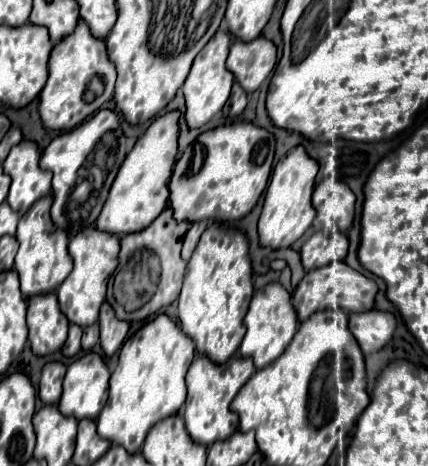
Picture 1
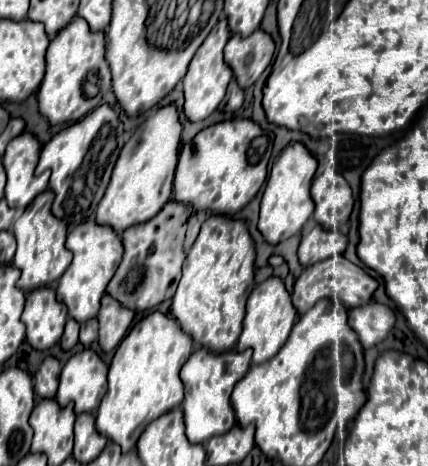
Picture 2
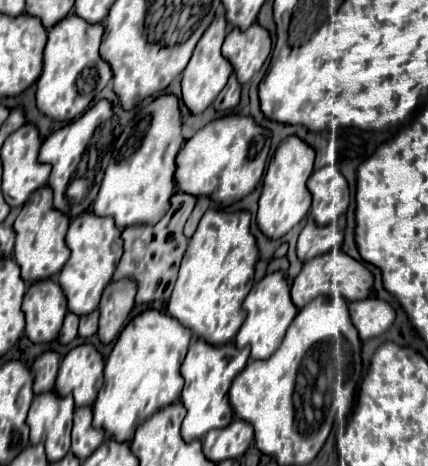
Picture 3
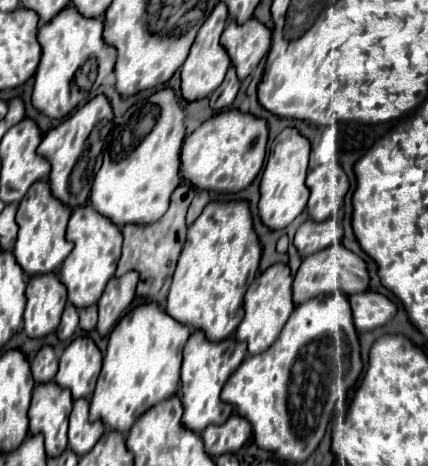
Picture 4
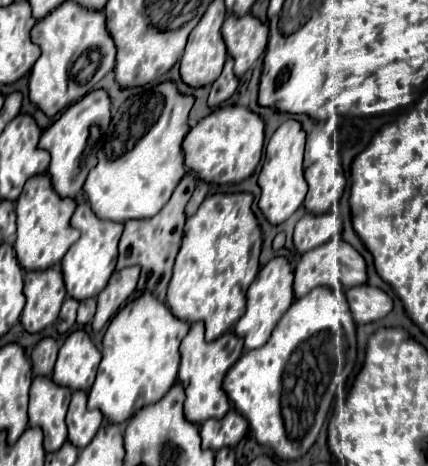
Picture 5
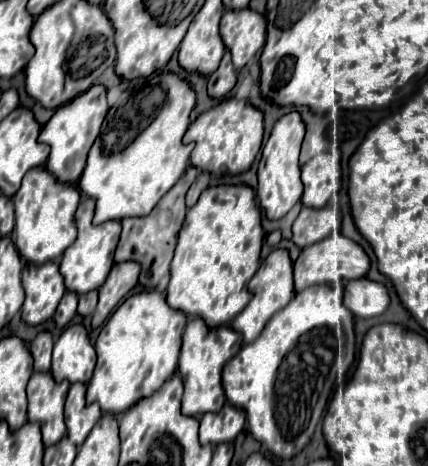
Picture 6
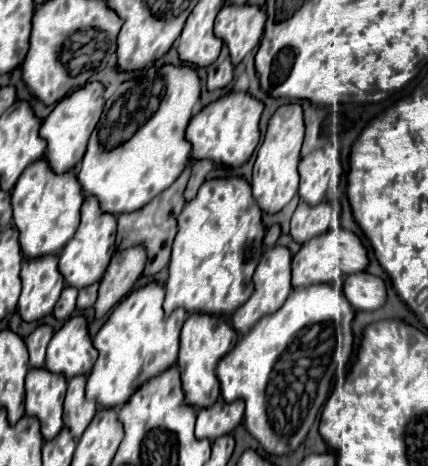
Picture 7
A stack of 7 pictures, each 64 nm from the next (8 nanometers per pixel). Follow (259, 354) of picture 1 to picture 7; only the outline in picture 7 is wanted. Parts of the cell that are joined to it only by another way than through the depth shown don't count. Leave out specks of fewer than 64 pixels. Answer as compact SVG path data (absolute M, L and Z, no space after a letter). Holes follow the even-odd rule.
M274 246L274 248L270 248L270 250L264 252L264 256L262 256L262 260L260 260L260 264L258 264L258 268L254 272L254 278L252 278L254 280L254 294L250 296L250 300L244 306L240 306L232 314L232 328L236 332L240 332L240 334L250 332L254 328L256 320L260 320L262 316L268 316L268 314L276 312L284 304L284 300L292 292L292 284L290 284L290 262L292 262L292 254L284 246Z

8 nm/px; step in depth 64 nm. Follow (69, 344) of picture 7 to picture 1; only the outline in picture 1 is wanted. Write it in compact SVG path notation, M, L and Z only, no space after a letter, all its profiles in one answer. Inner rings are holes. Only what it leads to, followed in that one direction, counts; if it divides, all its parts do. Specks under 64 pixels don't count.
M88 352L68 366L64 376L64 392L58 408L64 416L76 420L96 420L108 400L110 370L96 352Z

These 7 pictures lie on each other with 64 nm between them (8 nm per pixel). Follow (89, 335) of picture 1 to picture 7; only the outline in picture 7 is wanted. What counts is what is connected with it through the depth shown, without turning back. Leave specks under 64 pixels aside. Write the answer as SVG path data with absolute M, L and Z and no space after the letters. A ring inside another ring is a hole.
M92 284L88 288L82 288L80 294L78 294L78 310L92 308L94 302L96 302L96 296L98 296L98 284Z

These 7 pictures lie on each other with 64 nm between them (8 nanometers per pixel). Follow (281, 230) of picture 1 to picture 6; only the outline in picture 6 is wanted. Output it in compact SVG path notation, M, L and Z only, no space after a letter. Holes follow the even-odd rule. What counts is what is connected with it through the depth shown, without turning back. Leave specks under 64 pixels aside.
M290 112L274 124L274 130L262 148L262 160L258 164L258 200L268 220L280 220L290 208L300 202L304 184L300 180L300 146L304 140L304 122L298 112Z

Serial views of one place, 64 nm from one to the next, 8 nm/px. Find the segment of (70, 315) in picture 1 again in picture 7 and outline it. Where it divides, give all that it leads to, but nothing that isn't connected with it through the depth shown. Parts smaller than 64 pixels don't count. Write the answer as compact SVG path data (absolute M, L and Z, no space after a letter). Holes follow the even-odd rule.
M86 196L80 210L80 226L76 230L76 236L64 246L58 260L58 268L66 284L74 288L86 288L100 282L114 254L114 240L116 240L116 218L102 214L98 200L94 196Z

